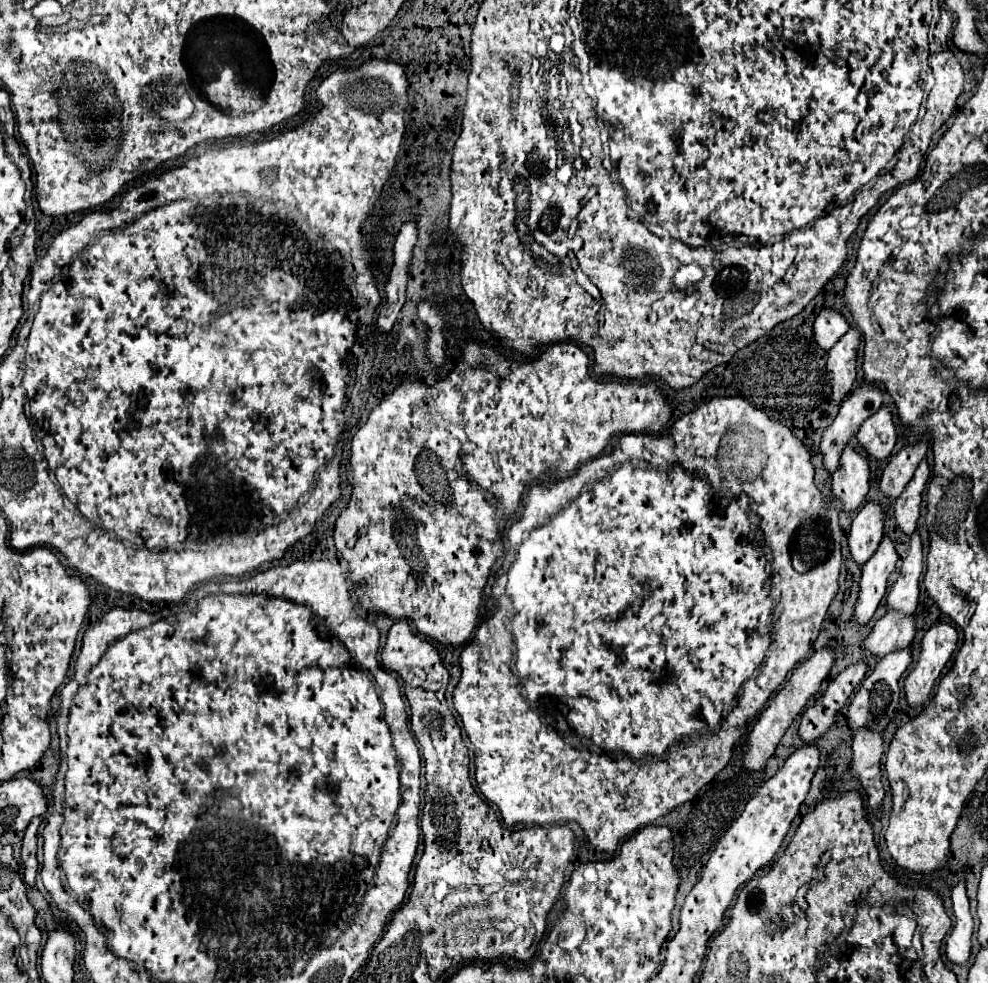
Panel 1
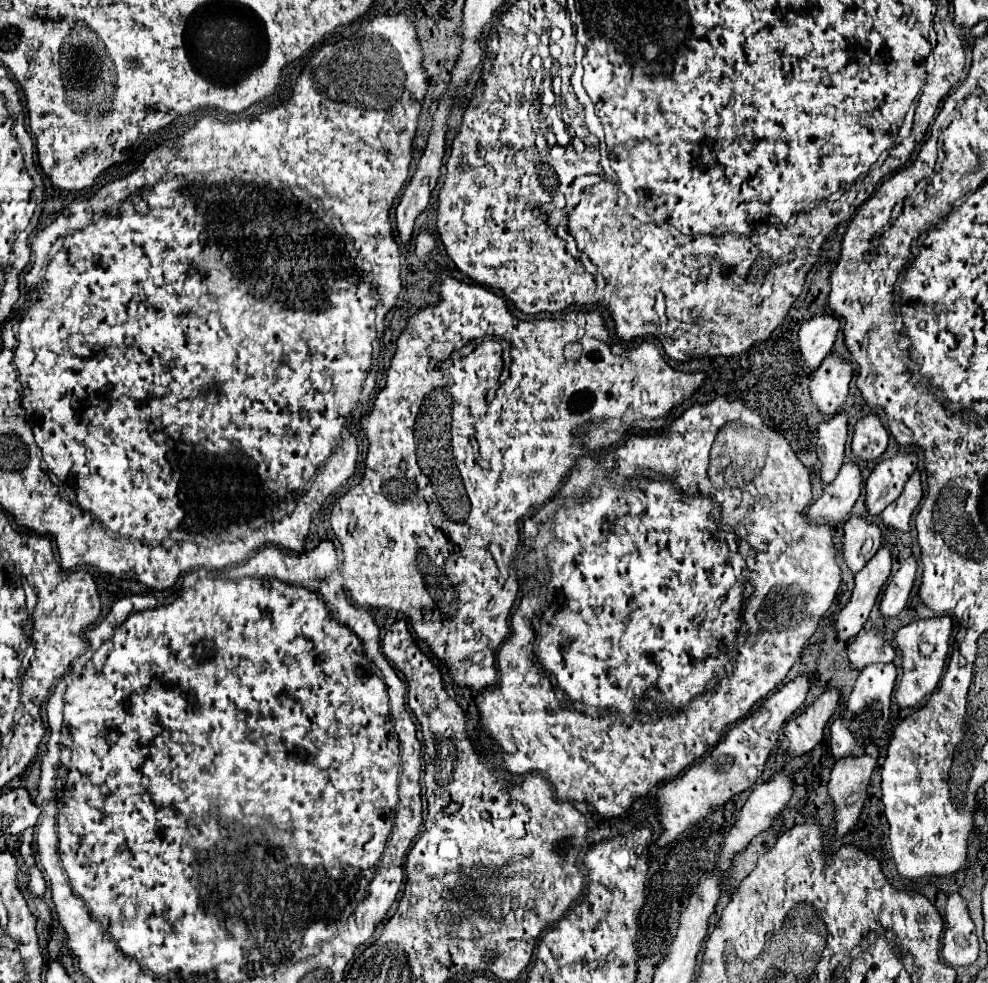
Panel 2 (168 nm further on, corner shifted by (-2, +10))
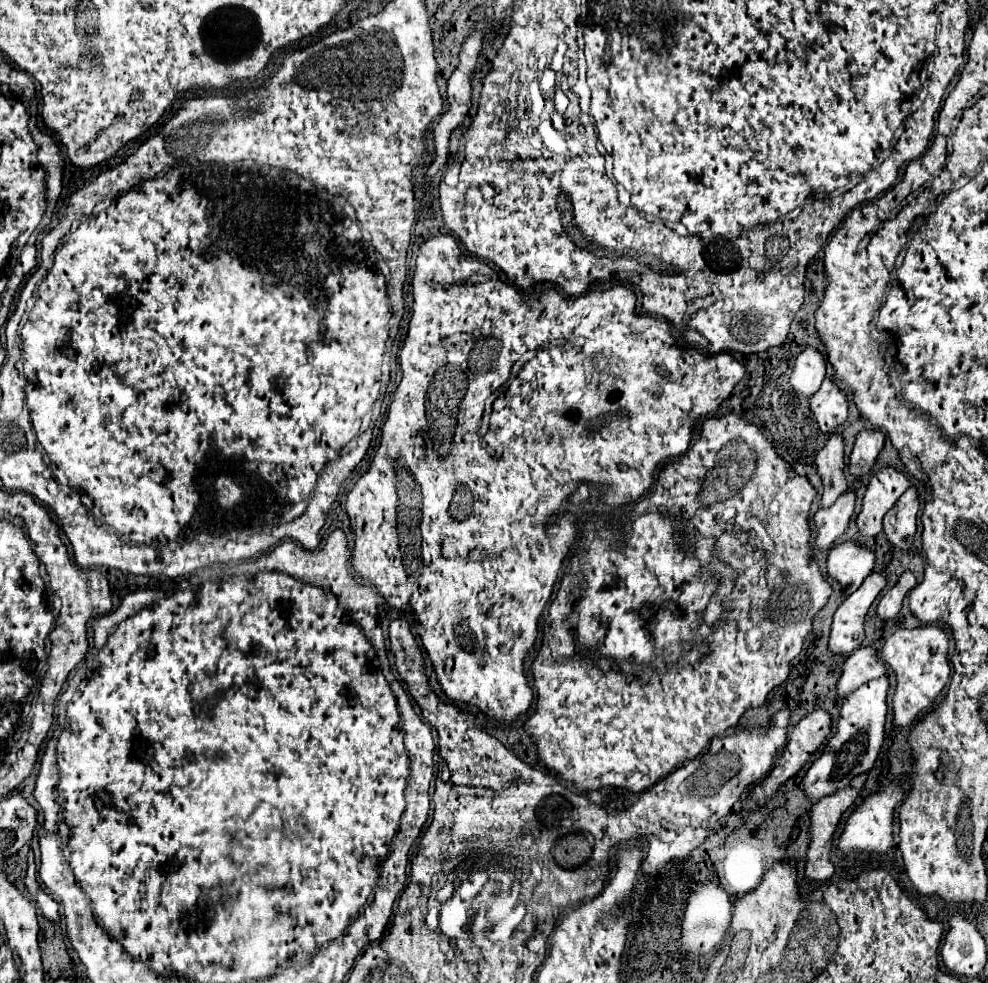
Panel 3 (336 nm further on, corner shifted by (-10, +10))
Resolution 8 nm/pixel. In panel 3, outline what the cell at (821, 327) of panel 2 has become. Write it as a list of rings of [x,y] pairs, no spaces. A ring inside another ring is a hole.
[[[807,348],[797,356],[789,384],[795,394],[803,398],[811,398],[819,390],[823,378],[825,378],[823,354],[817,348]]]

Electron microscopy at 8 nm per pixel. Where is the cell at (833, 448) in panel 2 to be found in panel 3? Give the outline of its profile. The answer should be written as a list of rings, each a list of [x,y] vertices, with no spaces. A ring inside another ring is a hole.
[[[833,434],[817,454],[817,460],[815,460],[817,474],[821,476],[821,482],[823,482],[823,498],[821,498],[823,508],[831,506],[847,490],[847,480],[843,474],[843,468],[845,468],[843,450],[845,450],[843,436]]]

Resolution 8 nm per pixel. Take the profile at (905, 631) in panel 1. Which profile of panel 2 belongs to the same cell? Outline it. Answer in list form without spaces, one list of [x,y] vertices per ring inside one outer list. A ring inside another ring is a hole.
[[[861,630],[849,644],[849,660],[855,668],[865,668],[875,662],[893,662],[897,650],[885,640],[883,630]]]

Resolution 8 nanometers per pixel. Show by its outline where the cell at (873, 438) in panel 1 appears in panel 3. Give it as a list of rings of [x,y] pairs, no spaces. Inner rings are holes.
[[[863,430],[859,432],[855,446],[851,450],[849,456],[849,474],[859,478],[859,476],[867,476],[871,472],[871,468],[875,466],[877,454],[881,452],[885,444],[885,434],[881,430]]]

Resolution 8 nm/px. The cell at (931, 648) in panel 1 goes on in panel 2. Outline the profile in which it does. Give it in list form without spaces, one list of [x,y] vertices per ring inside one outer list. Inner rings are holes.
[[[933,616],[927,620],[917,620],[901,630],[897,630],[893,638],[893,646],[899,648],[903,654],[903,678],[897,688],[897,702],[903,708],[913,708],[917,706],[925,696],[929,696],[943,675],[945,658],[949,652],[949,638],[953,634],[953,620],[951,616]]]

